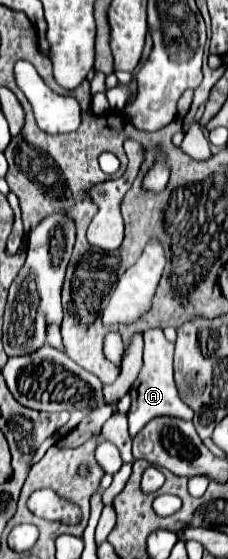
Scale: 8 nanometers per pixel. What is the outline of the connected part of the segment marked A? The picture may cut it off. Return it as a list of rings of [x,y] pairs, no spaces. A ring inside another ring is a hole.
[[[150,329],[144,333],[144,365],[136,383],[132,385],[132,405],[128,411],[128,431],[134,439],[144,425],[156,417],[180,417],[184,421],[192,419],[192,409],[178,397],[174,377],[172,377],[172,357],[174,345],[166,341],[162,329]]]

